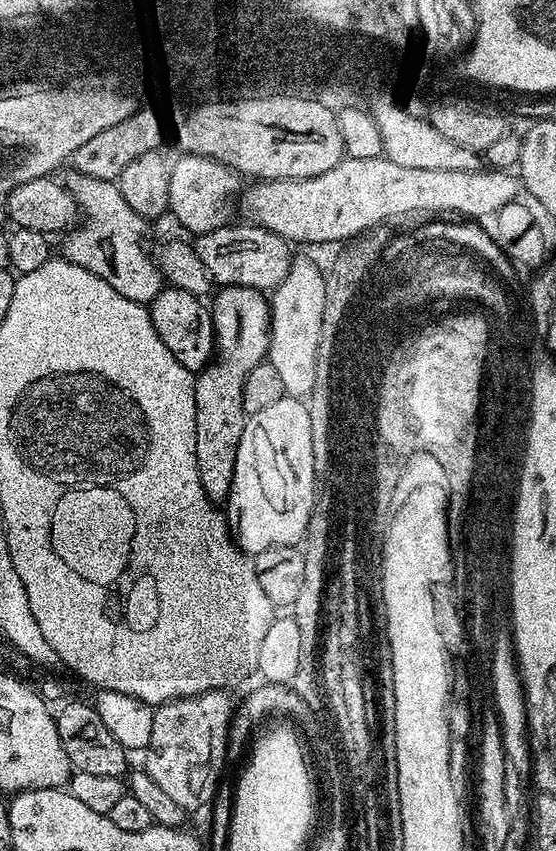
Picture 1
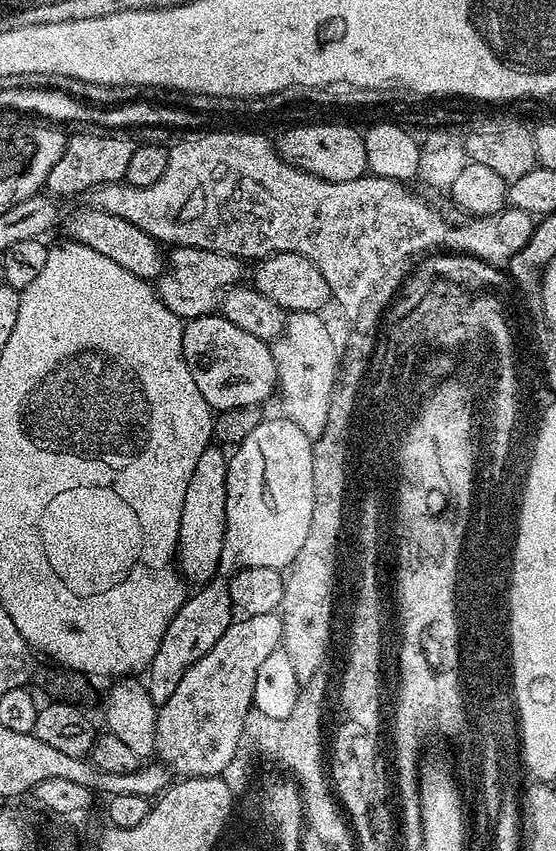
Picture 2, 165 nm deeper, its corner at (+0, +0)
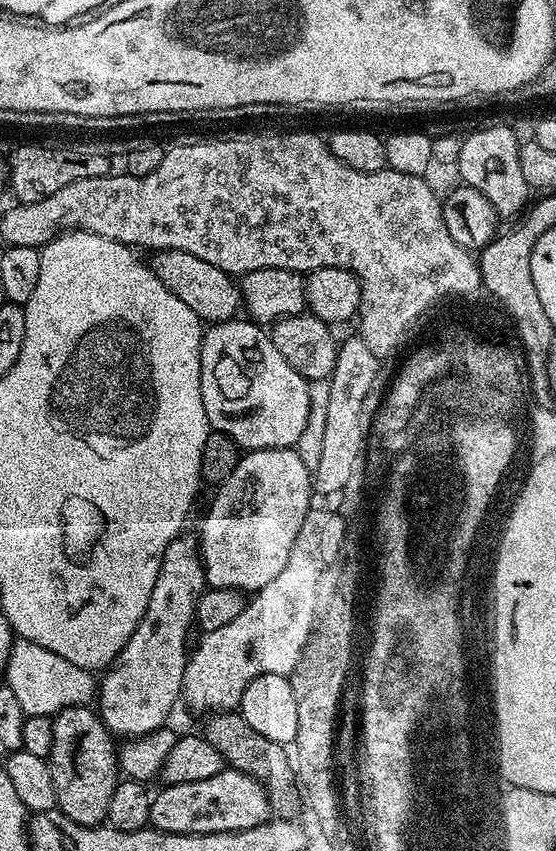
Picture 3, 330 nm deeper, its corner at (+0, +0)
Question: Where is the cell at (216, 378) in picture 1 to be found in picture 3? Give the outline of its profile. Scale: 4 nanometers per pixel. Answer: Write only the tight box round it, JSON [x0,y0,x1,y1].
[98,534,206,738]

